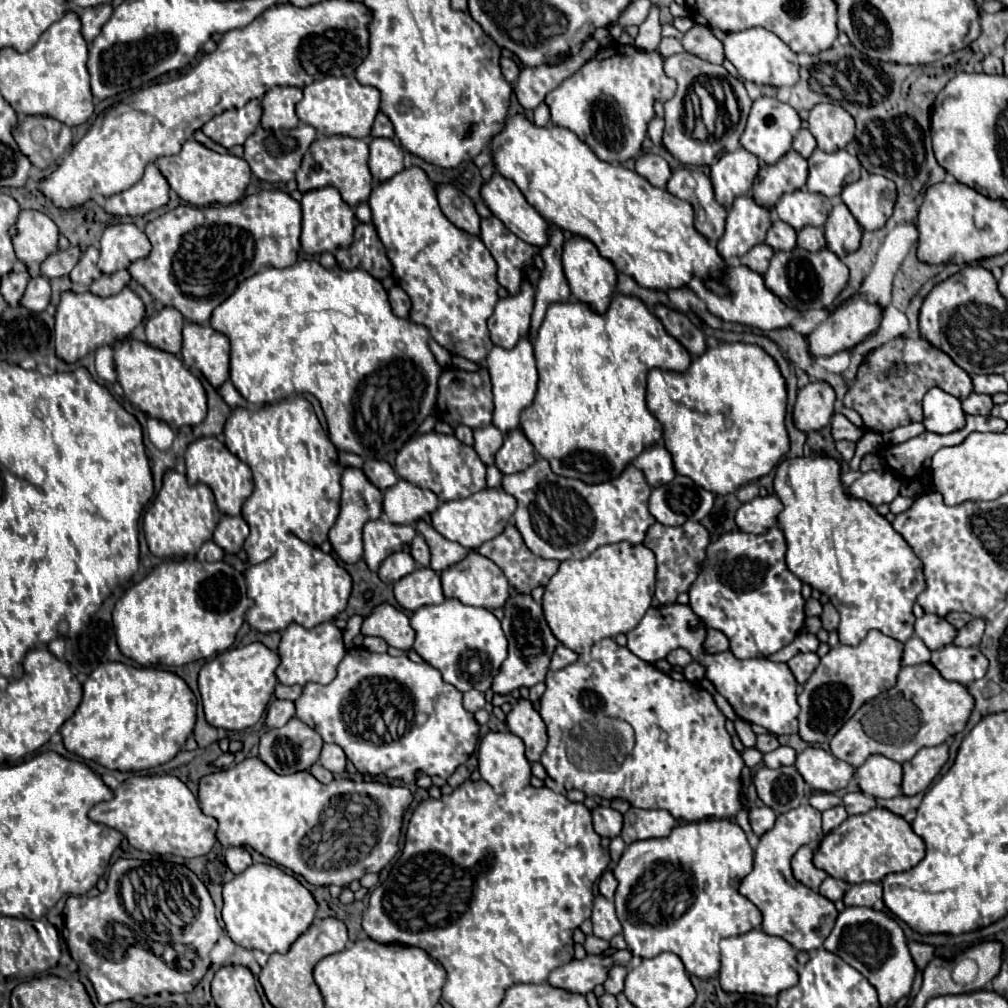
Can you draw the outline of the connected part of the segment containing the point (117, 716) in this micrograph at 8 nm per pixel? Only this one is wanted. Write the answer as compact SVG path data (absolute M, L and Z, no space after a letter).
M101 663L83 683L83 701L75 715L61 727L63 745L69 753L95 761L107 769L143 771L171 761L185 745L195 725L197 699L187 683L171 671L133 667L125 663Z

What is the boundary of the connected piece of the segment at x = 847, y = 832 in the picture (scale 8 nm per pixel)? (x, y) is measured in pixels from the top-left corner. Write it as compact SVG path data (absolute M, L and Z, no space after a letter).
M875 807L867 813L847 817L835 831L831 831L815 851L813 863L835 879L843 879L851 885L865 881L881 881L889 873L901 873L915 867L925 857L923 839L911 829L911 825L891 813L889 809Z

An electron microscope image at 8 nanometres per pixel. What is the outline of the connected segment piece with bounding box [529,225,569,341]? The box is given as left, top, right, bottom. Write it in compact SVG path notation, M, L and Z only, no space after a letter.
M551 225L549 229L549 245L541 249L541 257L545 261L545 269L537 279L537 293L535 293L535 309L531 315L531 329L529 341L535 341L537 331L543 323L545 311L551 303L565 303L569 299L569 283L565 279L561 267L561 253L563 253L563 231Z

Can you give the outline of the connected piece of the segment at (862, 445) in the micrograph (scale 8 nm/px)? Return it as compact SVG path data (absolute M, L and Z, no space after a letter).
M867 431L865 437L857 443L857 451L855 451L853 459L849 461L849 469L851 469L851 471L859 471L859 463L861 463L861 459L863 459L863 455L875 453L881 445L883 445L883 437L881 437L879 433Z

